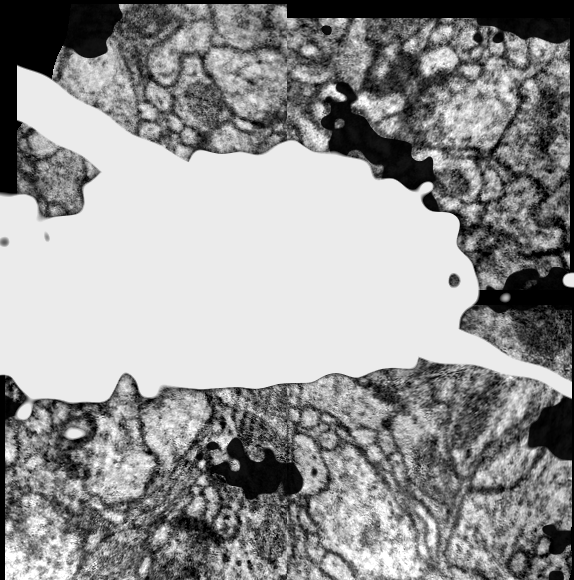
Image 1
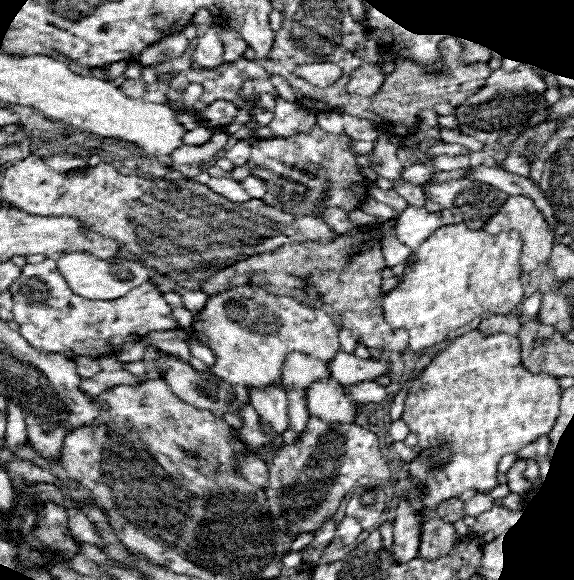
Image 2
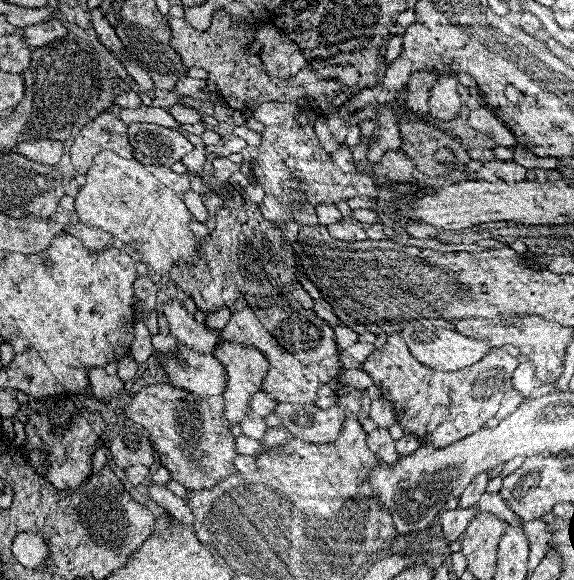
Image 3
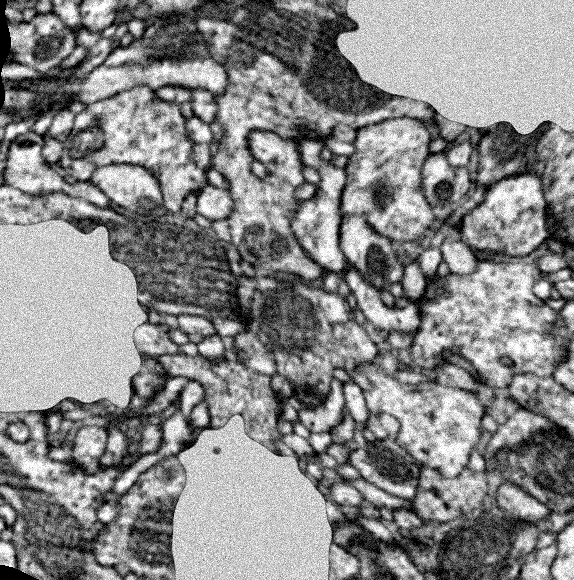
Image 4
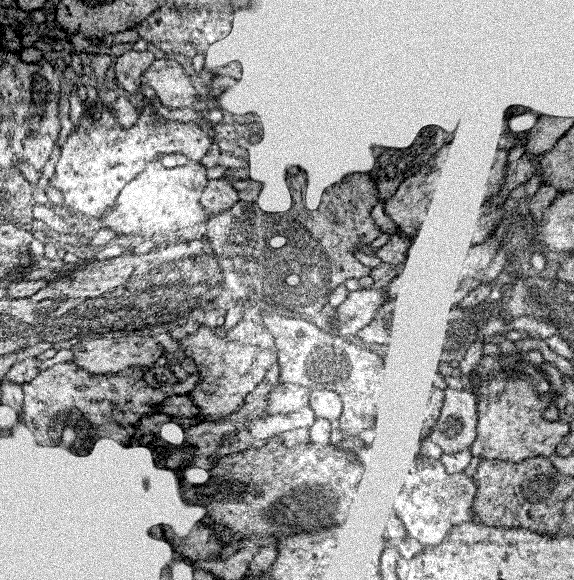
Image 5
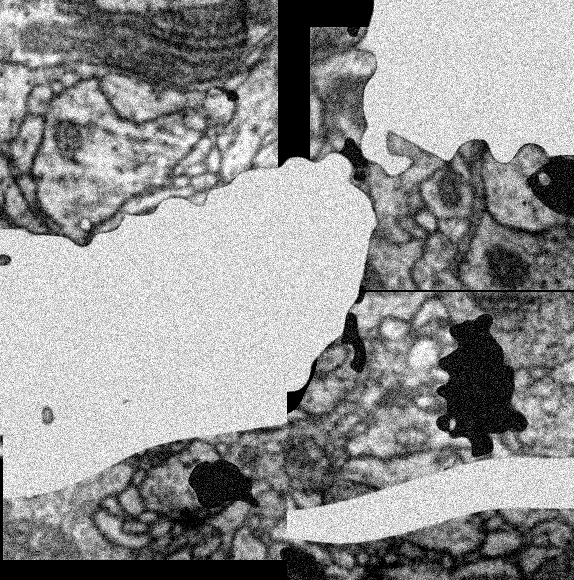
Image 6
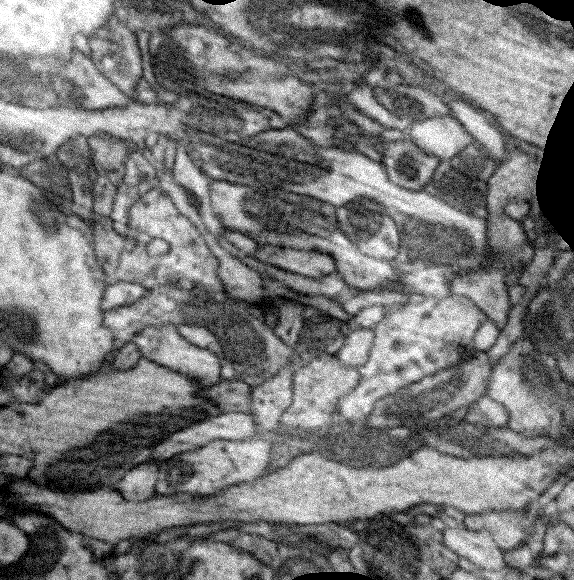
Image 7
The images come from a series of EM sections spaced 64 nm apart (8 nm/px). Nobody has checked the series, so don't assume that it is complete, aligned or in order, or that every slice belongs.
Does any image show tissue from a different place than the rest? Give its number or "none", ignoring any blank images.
7

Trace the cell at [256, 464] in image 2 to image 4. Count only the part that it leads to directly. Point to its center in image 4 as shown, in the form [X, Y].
[344, 134]

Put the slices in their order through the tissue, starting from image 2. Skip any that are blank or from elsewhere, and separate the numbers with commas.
2, 3, 4, 6, 1, 5

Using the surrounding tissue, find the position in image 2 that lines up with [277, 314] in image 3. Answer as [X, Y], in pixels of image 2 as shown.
[282, 305]

